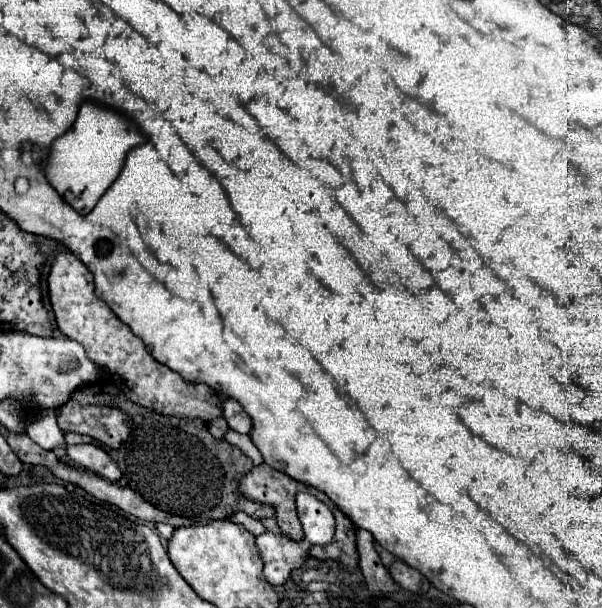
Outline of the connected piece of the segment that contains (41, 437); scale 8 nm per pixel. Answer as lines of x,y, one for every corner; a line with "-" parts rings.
54,409
36,411
36,415
32,417
32,421
26,427
26,433
42,449
54,449
56,445
66,445
64,443
64,433
60,431
60,427
56,423

